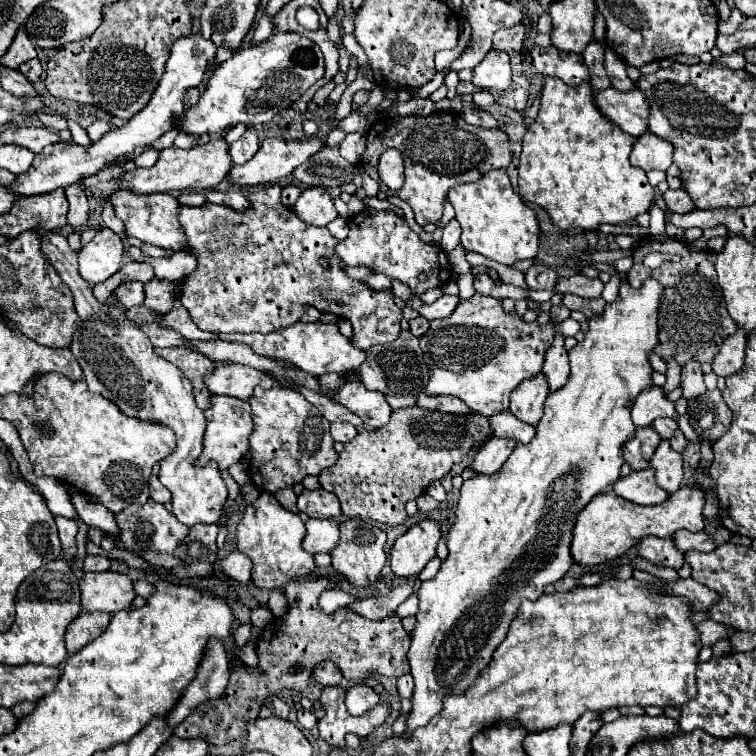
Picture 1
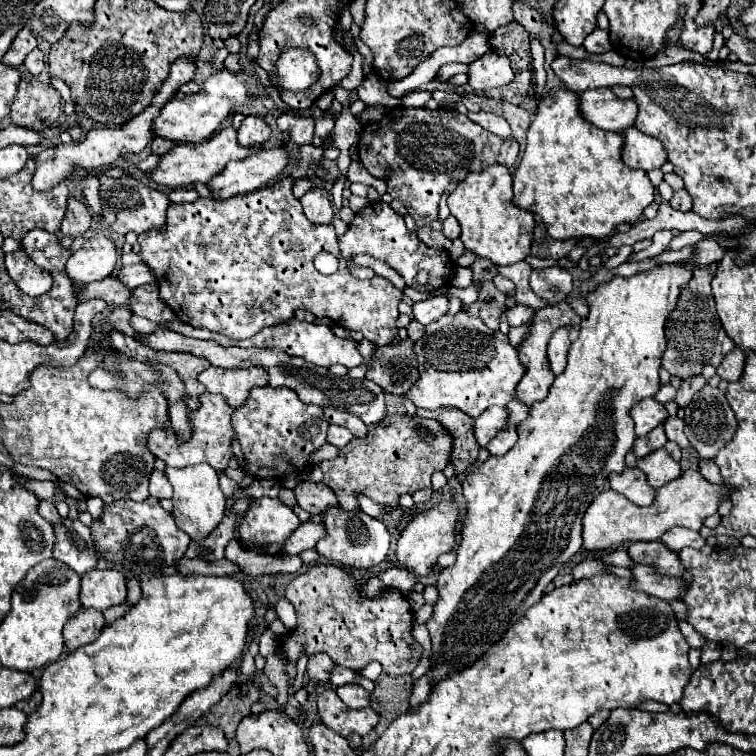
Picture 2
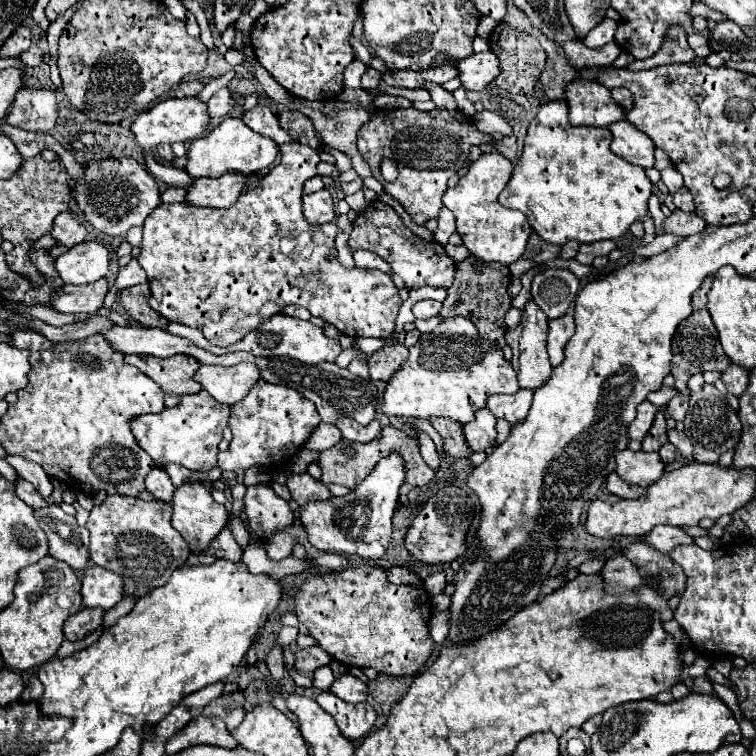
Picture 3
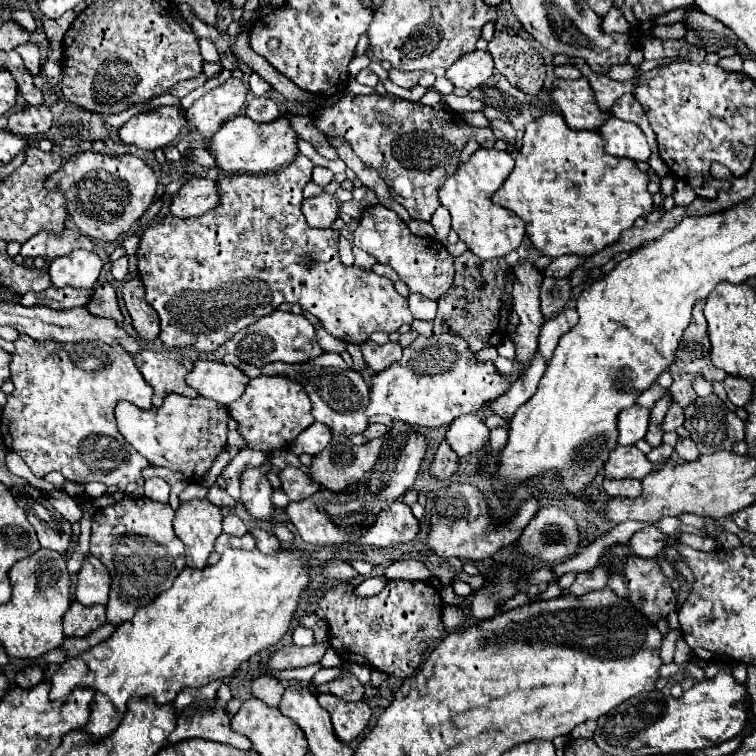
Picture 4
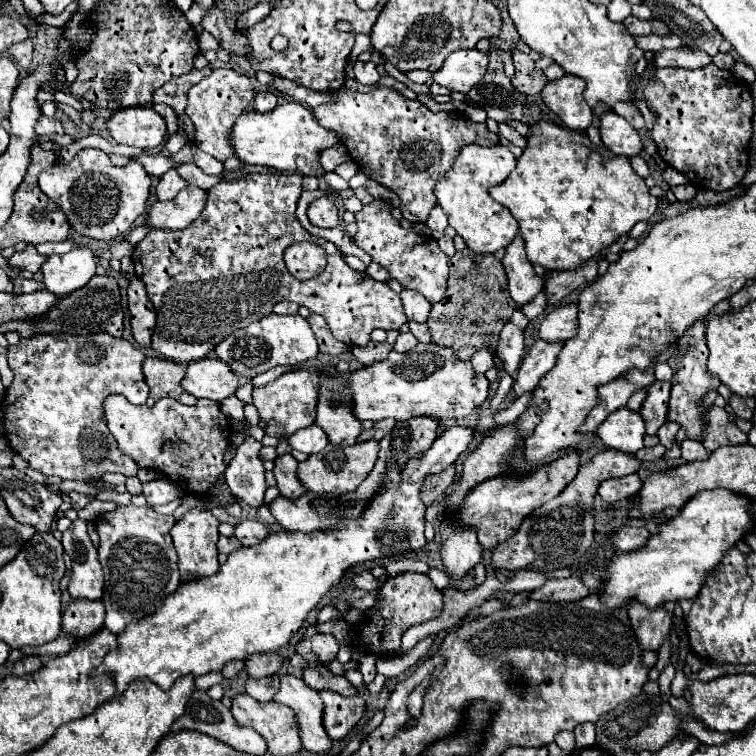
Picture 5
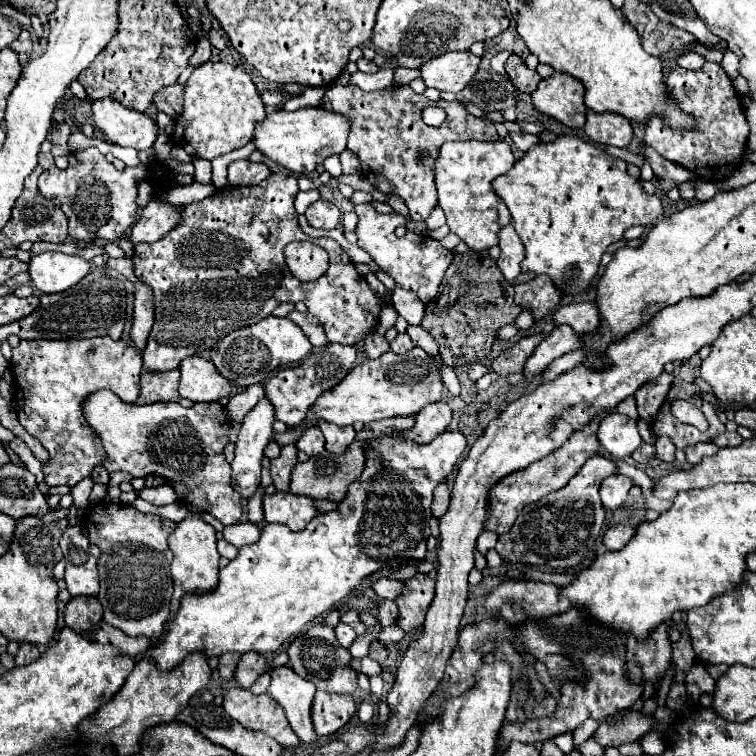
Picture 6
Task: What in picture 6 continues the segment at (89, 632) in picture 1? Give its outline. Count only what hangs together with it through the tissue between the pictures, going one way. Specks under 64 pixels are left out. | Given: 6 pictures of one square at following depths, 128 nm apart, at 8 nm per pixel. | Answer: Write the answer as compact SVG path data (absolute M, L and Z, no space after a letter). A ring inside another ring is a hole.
M74 596L64 606L64 622L74 632L92 630L100 620L102 620L102 608L96 596Z

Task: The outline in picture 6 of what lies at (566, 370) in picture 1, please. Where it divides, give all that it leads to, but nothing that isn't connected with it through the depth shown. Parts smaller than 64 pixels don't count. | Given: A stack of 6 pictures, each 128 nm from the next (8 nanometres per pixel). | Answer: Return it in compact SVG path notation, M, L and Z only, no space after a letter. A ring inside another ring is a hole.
M594 302L568 304L554 314L556 324L568 324L578 334L596 334L600 328L600 310Z

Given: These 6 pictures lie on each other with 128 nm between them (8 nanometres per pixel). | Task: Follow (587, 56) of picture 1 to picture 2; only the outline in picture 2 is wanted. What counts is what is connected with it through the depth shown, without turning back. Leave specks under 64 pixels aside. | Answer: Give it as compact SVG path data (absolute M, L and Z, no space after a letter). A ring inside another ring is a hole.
M596 28L596 30L584 40L584 48L586 48L586 52L590 52L591 54L602 54L612 50L608 30Z

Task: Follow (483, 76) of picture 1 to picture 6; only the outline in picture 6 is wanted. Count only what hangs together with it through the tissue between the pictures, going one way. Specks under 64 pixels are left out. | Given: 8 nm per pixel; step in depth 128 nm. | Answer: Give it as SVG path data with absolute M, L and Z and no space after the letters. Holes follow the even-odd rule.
M446 52L432 60L432 64L424 64L420 68L420 76L428 88L436 88L442 92L460 92L476 74L480 58L472 52Z

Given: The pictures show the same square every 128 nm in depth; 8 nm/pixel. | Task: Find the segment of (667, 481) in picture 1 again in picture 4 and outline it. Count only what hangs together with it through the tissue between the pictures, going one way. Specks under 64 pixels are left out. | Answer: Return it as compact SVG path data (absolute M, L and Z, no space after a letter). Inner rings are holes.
M618 446L604 464L604 478L638 478L652 472L652 464L636 446Z

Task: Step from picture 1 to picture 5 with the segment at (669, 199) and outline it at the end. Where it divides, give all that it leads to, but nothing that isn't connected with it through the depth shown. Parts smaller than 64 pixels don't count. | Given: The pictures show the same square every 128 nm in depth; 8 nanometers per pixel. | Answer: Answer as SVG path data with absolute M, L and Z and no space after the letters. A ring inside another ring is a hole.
M684 184L684 186L674 186L672 188L672 192L674 192L674 196L676 196L676 200L692 200L694 198L694 194L696 194L696 186L692 186L692 184Z

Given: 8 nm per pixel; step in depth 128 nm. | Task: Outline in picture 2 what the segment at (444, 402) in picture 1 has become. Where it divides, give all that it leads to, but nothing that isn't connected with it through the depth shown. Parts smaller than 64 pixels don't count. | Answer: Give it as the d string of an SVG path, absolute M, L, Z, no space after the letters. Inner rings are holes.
M440 408L440 410L418 410L422 418L434 418L438 420L452 436L452 456L450 462L454 464L454 470L460 474L478 458L478 442L474 438L474 420L468 418L464 412L456 408Z

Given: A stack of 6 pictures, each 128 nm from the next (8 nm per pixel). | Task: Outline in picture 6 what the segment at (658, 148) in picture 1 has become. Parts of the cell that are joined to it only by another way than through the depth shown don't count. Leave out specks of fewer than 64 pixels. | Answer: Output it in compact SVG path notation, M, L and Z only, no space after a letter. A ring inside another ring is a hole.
M592 110L586 112L586 126L584 132L588 138L592 138L598 144L610 144L610 146L628 146L632 140L632 126L624 116L608 112L606 116L600 116Z

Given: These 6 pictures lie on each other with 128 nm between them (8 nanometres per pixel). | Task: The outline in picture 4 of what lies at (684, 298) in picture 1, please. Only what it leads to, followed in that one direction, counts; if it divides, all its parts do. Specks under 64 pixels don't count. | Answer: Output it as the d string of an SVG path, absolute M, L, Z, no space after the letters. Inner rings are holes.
M696 302L694 306L694 312L692 312L692 322L688 324L688 328L684 330L684 336L682 336L682 342L676 350L676 360L672 362L670 366L670 374L674 378L672 386L670 386L670 394L672 394L672 402L680 404L680 408L686 408L694 398L696 398L696 392L692 388L694 380L696 378L704 378L708 382L722 382L726 378L726 372L716 368L710 360L710 340L708 340L708 332L706 332L706 318L702 314L702 308L704 308L704 302Z

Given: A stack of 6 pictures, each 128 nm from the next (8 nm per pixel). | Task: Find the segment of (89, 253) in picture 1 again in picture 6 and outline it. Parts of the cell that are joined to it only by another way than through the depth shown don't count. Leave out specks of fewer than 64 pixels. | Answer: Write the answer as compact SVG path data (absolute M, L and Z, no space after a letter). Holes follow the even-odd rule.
M44 252L28 262L28 274L32 284L42 294L62 292L78 284L90 272L90 264L78 256L66 256L62 252Z

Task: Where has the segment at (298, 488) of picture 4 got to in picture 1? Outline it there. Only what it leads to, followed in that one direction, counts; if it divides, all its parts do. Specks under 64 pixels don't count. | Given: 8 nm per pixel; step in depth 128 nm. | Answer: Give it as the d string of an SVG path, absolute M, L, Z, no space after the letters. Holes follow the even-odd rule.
M324 488L302 490L298 496L298 510L310 518L338 518L342 514L338 498Z

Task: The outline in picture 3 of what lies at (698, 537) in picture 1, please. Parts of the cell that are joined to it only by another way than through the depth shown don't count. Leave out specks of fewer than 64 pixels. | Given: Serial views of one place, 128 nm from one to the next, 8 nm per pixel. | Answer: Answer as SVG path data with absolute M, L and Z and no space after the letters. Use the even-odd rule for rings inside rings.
M656 526L652 528L652 532L648 532L648 536L642 536L642 542L656 548L658 552L668 554L678 544L692 544L692 538L676 526Z

